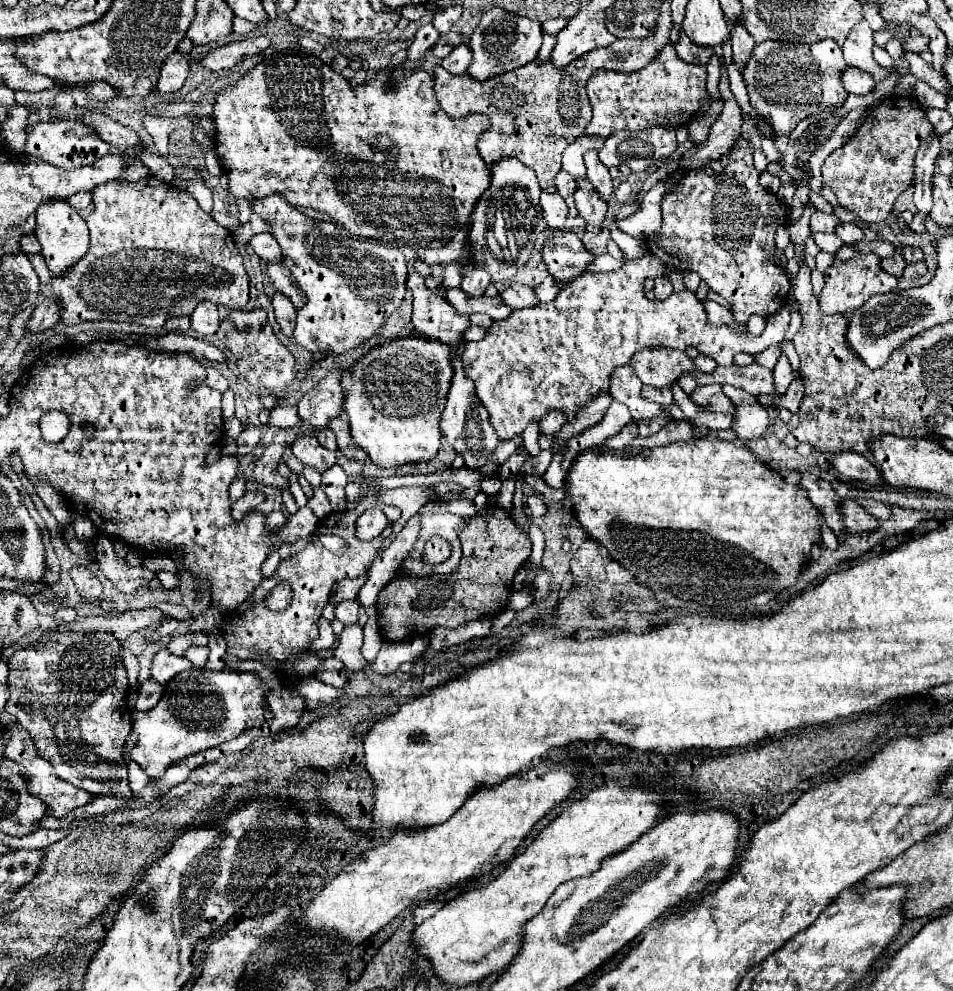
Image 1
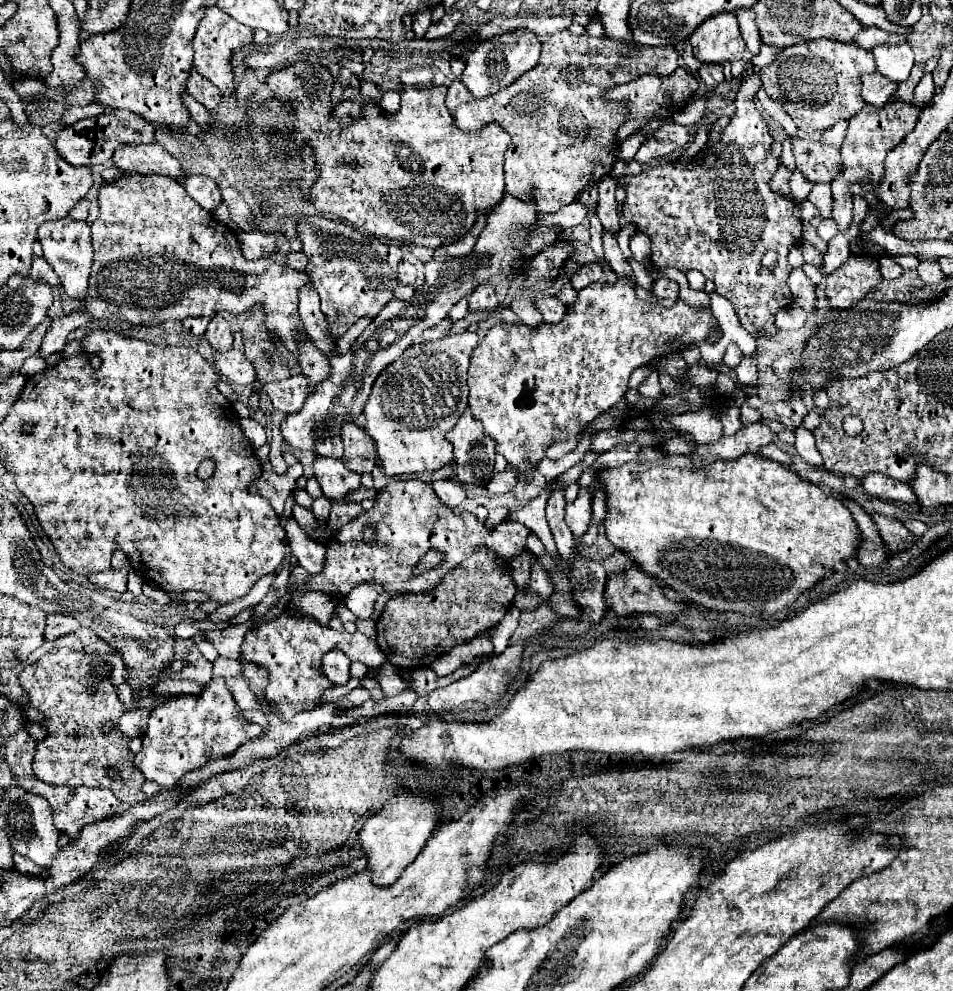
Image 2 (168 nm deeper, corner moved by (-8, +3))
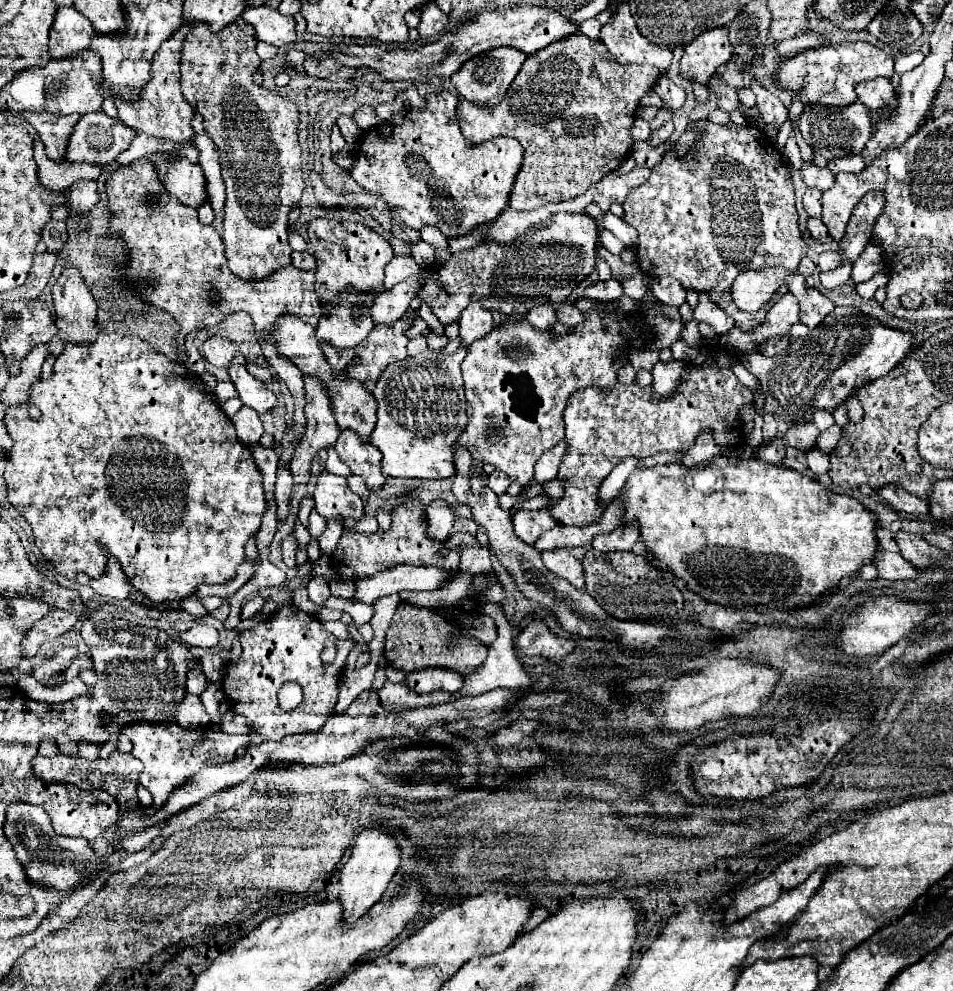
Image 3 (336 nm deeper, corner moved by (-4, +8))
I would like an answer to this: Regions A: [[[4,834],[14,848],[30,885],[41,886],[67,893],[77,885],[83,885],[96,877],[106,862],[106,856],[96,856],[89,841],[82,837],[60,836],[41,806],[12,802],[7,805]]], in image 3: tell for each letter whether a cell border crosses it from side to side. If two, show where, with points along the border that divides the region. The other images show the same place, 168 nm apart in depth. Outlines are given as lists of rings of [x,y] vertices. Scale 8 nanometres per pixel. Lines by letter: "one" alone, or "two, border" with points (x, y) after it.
A: one

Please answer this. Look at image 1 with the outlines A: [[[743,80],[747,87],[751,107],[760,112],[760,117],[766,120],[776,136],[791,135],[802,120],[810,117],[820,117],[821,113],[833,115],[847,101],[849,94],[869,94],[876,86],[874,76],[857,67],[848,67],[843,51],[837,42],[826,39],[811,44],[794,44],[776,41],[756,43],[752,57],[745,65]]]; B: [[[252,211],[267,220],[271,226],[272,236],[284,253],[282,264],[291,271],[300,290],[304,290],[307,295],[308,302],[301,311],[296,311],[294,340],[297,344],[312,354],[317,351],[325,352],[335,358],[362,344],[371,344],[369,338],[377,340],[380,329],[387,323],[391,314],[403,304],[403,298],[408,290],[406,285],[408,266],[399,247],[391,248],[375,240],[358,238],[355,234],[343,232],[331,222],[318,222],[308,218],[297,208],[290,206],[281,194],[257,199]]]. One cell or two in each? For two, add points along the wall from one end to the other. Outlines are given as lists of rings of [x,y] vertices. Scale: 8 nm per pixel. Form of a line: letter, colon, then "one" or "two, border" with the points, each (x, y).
A: two, border (848, 67), (840, 76), (842, 85), (848, 94)
B: one

